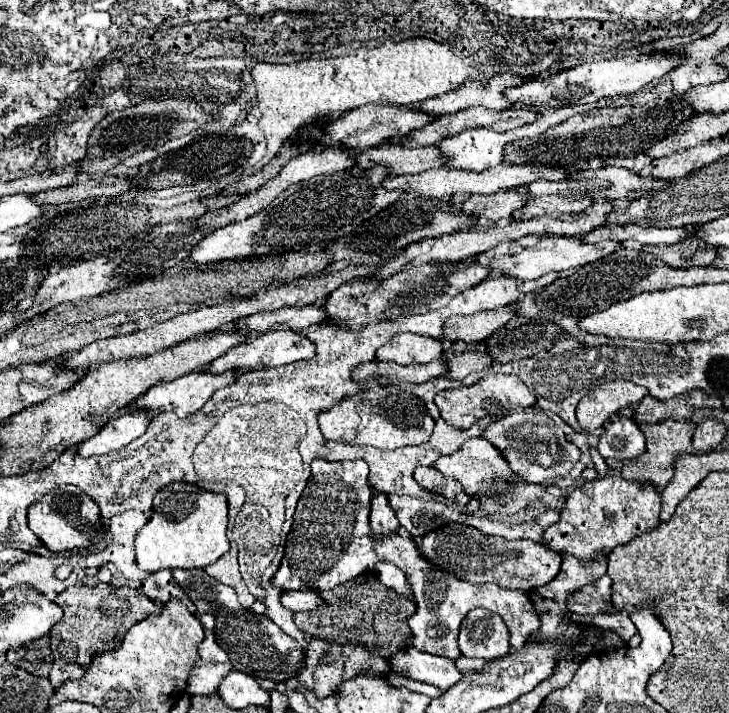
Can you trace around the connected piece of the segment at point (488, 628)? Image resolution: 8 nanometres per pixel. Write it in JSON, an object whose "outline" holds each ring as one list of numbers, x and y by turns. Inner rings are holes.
{"outline":[[474,609,460,625,458,645,464,657,500,659,510,651,510,631,498,613]]}

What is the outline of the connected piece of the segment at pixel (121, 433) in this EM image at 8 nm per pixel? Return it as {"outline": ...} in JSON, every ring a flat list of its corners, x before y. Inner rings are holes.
{"outline":[[140,411,140,413,124,413,118,415,116,419,110,419,94,437,78,445,78,455,82,457,106,455,126,447,132,439,140,437,146,431,150,417,152,417,150,413]]}

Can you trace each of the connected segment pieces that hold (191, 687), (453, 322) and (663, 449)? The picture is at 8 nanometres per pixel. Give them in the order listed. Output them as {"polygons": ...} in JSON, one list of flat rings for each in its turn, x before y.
{"polygons":[[[198,661,194,665,194,669,190,671,190,679,188,679,188,695,214,695,224,679,224,675,228,675,232,671,230,663,218,665,218,663,206,663,206,661]],[[512,305,498,307,492,311,482,311,474,315,456,315,446,319,442,331,442,339,446,341,466,341,466,343,480,343,488,335,492,335,496,329,506,325,512,319]],[[668,419,668,421,662,421,662,423,654,423,654,425,640,425,640,429,646,435,646,453,640,455,634,461,626,461,626,463,606,459,606,465,610,469,622,471,624,479,630,479,632,483,642,483,642,481,652,483,654,489,658,493,662,493,668,487,668,483,672,481,672,469,674,469,674,463,678,461,678,457,692,451,690,441,692,441,696,427,694,427,692,421,672,421,672,419]]]}

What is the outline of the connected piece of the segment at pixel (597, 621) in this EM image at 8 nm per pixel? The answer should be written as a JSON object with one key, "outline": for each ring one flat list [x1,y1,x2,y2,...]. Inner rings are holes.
{"outline":[[626,611,614,614,598,613,596,615,584,616,571,612,570,619,572,619,572,621,576,621,576,623,594,625,603,630,612,630,620,635,626,643,634,634,637,633,637,629]]}

